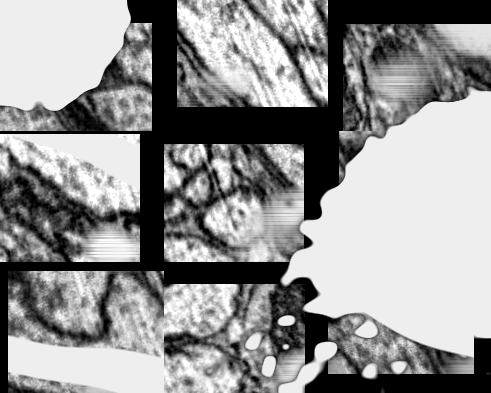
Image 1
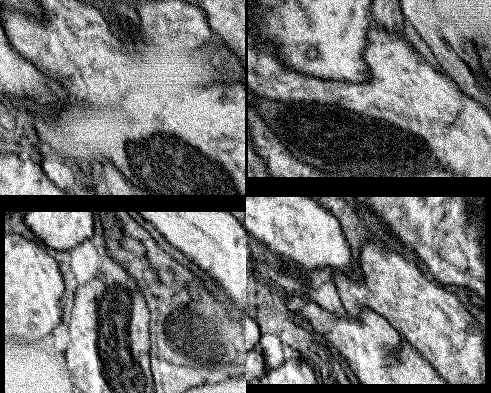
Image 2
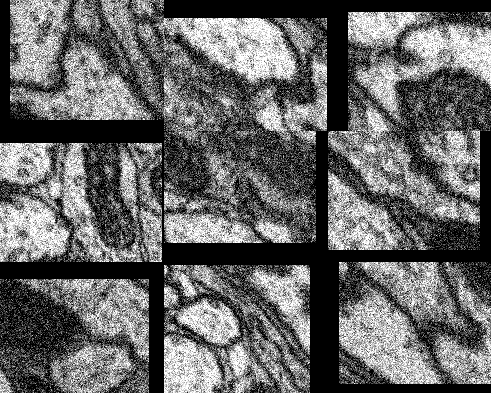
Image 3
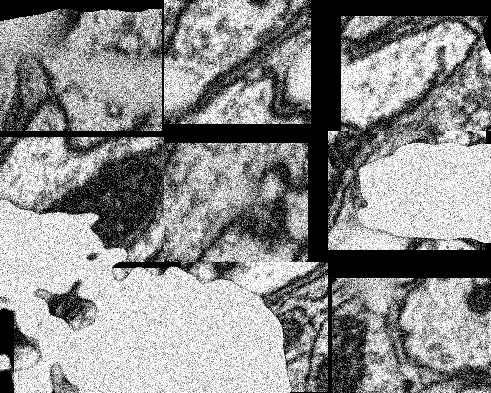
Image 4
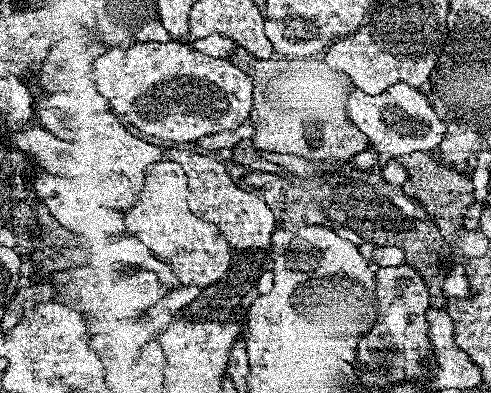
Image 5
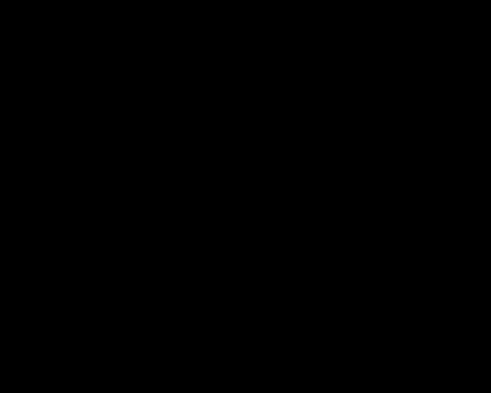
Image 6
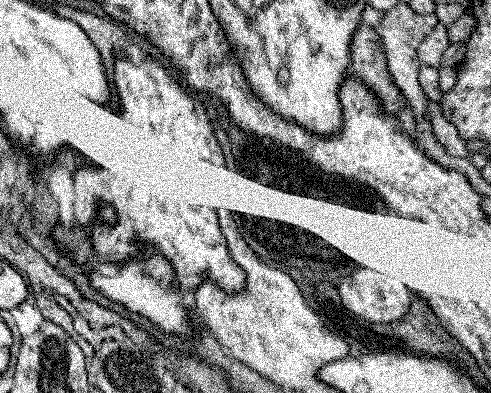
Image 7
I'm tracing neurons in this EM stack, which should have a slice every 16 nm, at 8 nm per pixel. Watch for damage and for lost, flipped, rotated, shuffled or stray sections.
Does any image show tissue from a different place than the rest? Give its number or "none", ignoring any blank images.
5

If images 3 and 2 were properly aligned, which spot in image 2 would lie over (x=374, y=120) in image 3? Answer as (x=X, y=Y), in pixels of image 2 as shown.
(x=113, y=177)

